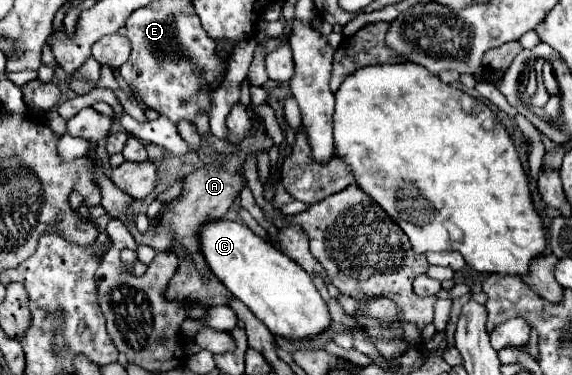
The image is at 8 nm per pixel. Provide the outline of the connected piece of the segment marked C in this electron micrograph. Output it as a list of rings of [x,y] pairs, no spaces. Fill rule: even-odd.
[[[230,219],[208,221],[198,229],[198,245],[208,269],[218,277],[218,281],[248,305],[272,333],[304,339],[328,327],[330,313],[326,301],[314,287],[310,275],[282,251],[274,249],[270,241],[254,235],[246,225]]]

